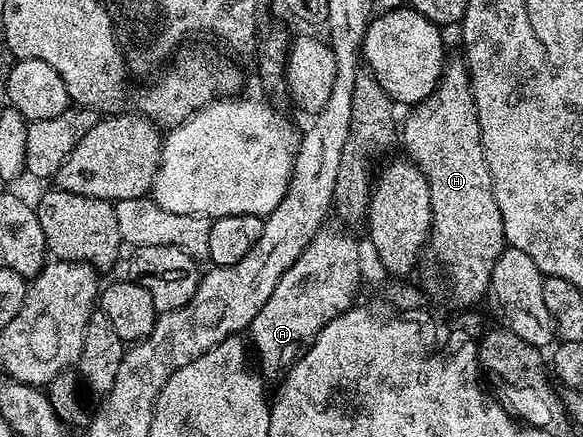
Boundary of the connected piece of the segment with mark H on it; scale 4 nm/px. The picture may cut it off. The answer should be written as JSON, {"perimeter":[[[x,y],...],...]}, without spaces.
{"perimeter":[[[456,59],[456,61],[448,60],[443,66],[443,74],[439,80],[439,86],[430,93],[425,100],[419,105],[414,106],[410,110],[411,113],[407,118],[402,118],[401,121],[401,143],[403,139],[403,149],[408,158],[414,161],[422,173],[427,176],[427,182],[429,183],[429,195],[431,196],[431,235],[427,239],[427,244],[421,254],[421,268],[418,270],[418,280],[421,282],[421,288],[427,294],[428,298],[432,302],[444,301],[445,304],[451,308],[451,311],[470,310],[475,307],[479,300],[483,296],[488,296],[491,287],[491,272],[493,271],[494,264],[497,263],[498,257],[501,256],[505,248],[505,242],[503,239],[503,220],[501,219],[501,213],[497,207],[497,199],[495,198],[495,192],[493,191],[493,183],[491,182],[491,176],[489,175],[489,167],[487,166],[487,160],[485,159],[485,151],[483,150],[483,144],[481,143],[481,127],[479,126],[479,120],[477,119],[477,107],[475,106],[475,100],[471,94],[471,78],[467,76],[467,66],[462,60]]]}

